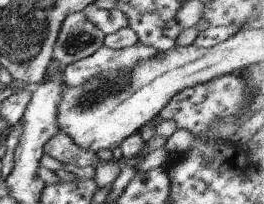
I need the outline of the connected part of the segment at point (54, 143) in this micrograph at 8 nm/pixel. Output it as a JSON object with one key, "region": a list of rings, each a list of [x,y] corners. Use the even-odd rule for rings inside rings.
{"region":[[[57,132],[45,143],[43,151],[61,163],[70,163],[93,170],[99,161],[93,152],[80,150],[63,132]]]}

